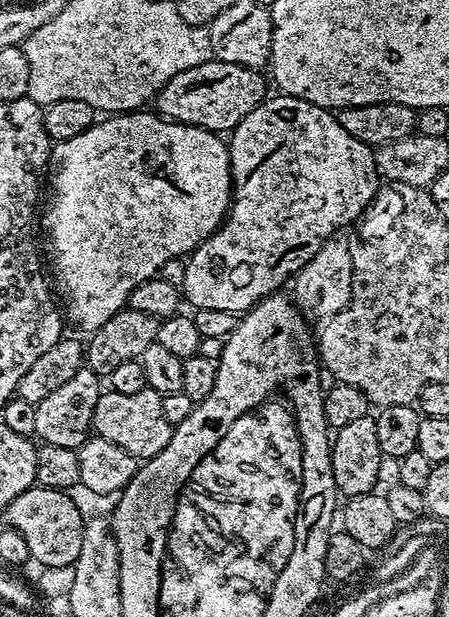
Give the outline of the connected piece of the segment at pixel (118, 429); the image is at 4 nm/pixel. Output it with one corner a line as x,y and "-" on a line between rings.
105,389
98,400
98,408
94,408
92,430
95,437
110,440
110,444
118,444
118,448
126,448
130,456
138,460
147,460
158,456
170,444
174,427
162,413
162,395
146,389
126,396
126,392
114,392

